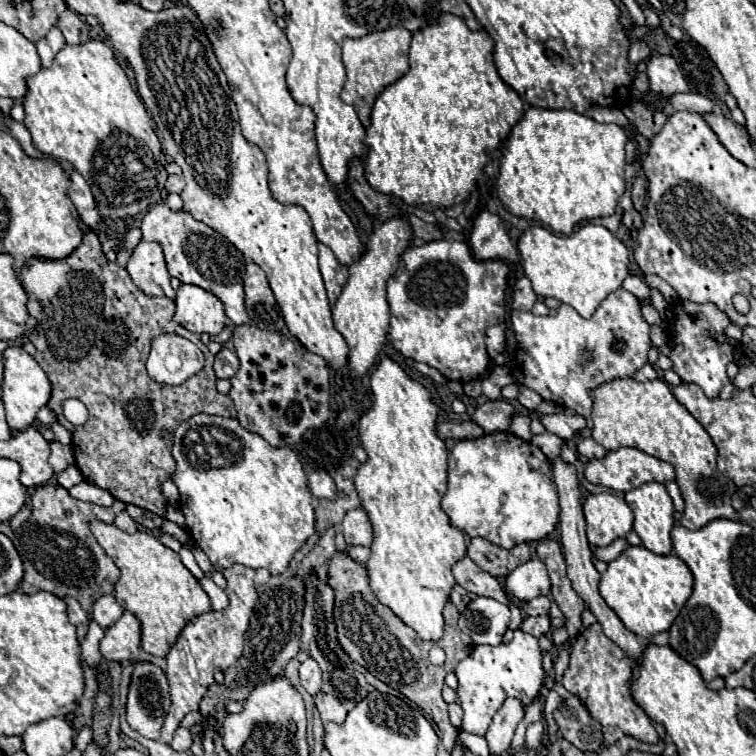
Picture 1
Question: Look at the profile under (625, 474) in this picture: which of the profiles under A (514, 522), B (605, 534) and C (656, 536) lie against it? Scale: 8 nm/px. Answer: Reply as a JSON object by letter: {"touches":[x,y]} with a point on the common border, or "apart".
{"A":"apart","B":{"touches":[616,492]},"C":{"touches":[643,484]}}

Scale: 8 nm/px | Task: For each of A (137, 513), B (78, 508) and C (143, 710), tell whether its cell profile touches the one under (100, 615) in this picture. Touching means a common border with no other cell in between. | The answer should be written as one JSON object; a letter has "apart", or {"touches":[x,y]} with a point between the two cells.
{"A":"apart","B":{"touches":[96,600]},"C":"apart"}

